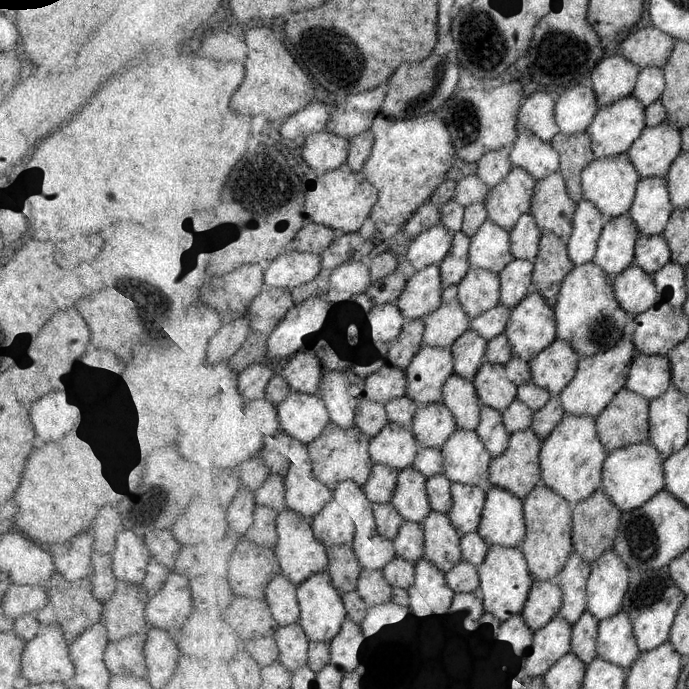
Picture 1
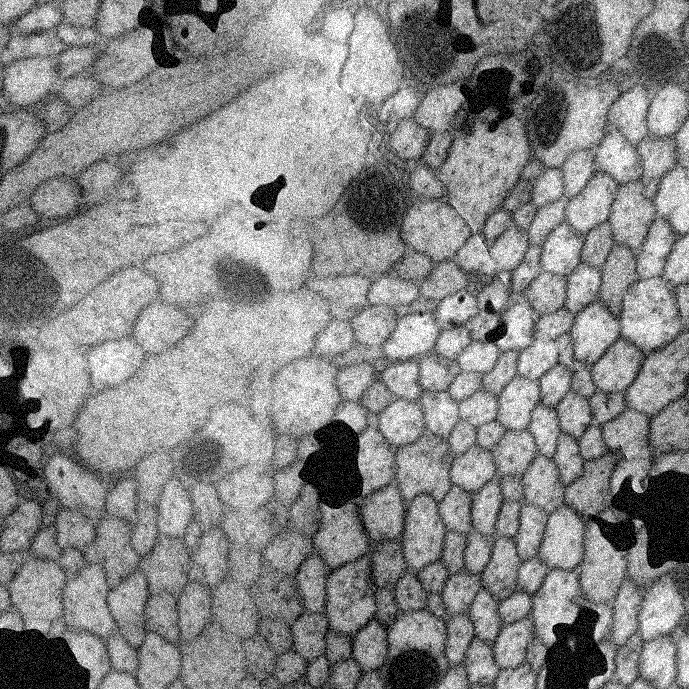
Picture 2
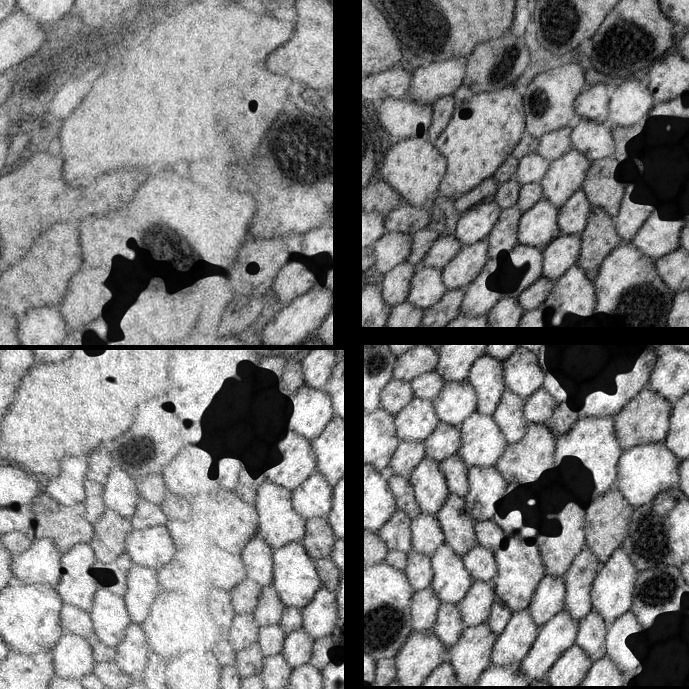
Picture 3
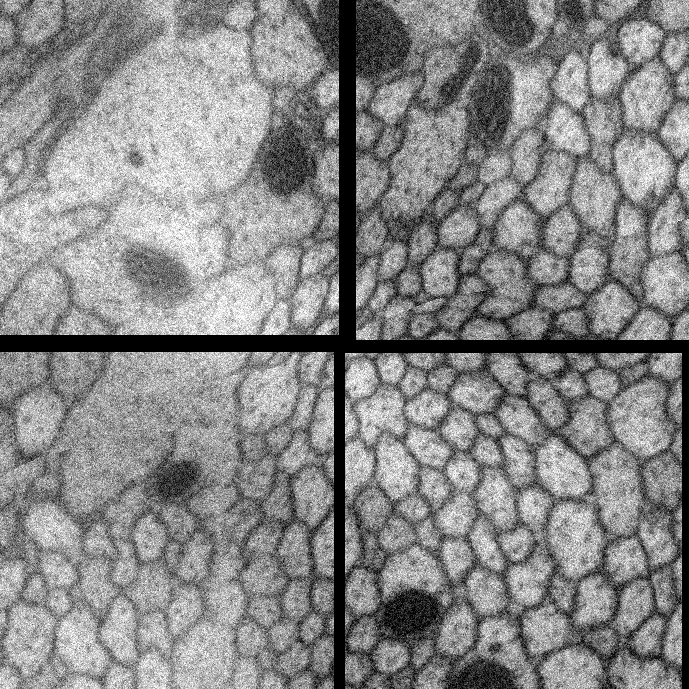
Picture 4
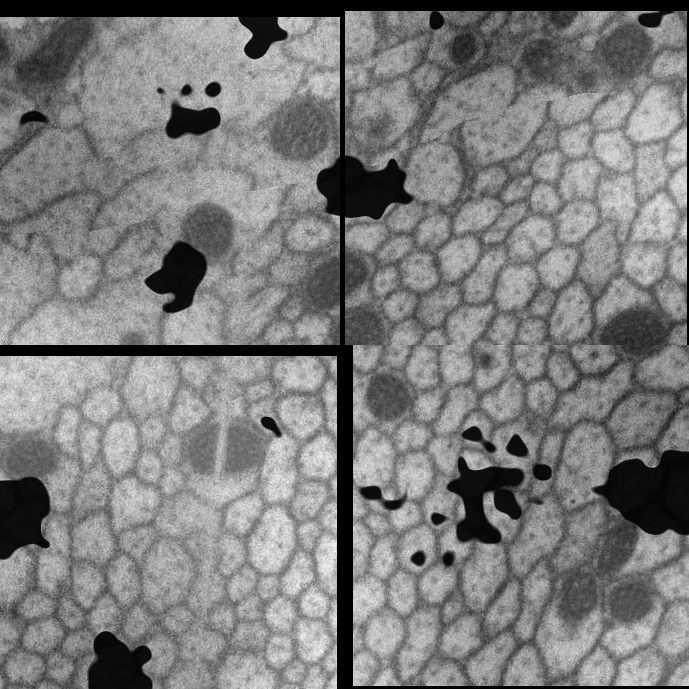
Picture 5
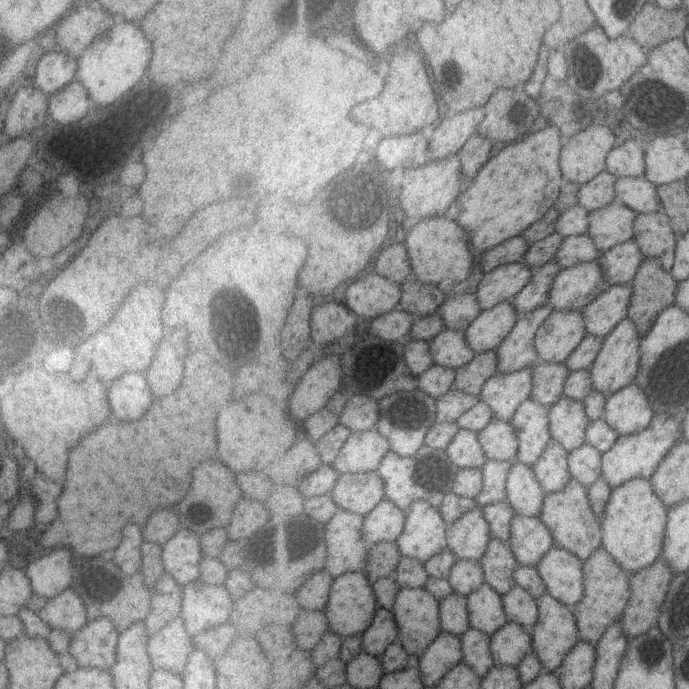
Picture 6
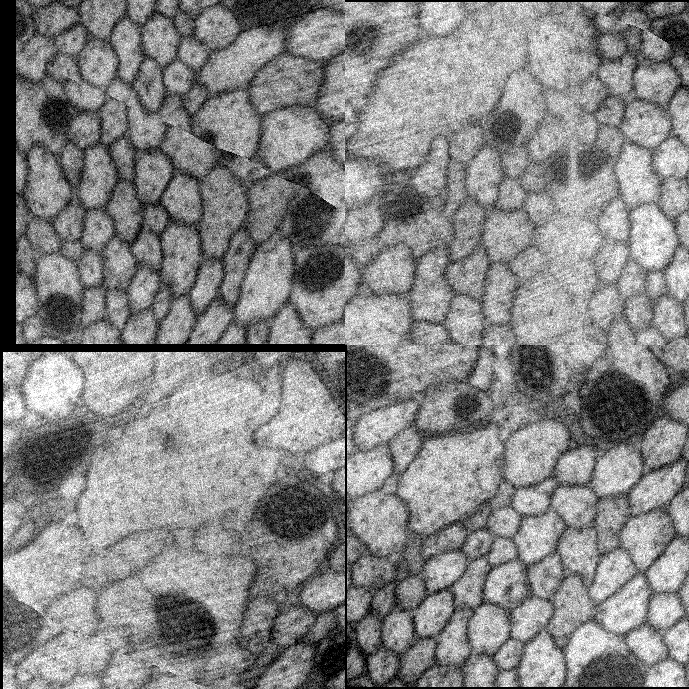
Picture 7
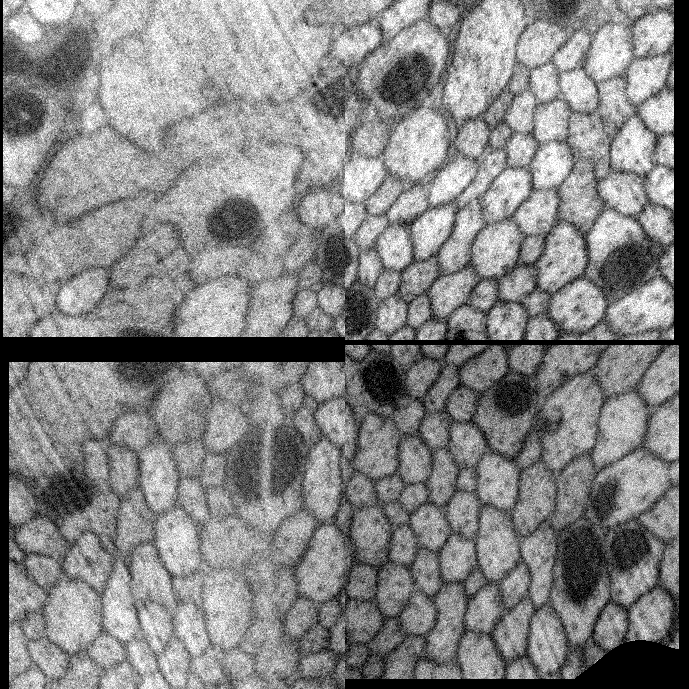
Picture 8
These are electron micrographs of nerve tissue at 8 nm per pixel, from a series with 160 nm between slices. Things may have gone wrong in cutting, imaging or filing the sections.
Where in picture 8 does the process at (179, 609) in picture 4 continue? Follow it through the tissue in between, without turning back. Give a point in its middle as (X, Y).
(189, 627)

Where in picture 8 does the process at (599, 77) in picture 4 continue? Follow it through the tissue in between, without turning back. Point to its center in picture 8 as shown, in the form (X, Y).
(613, 50)

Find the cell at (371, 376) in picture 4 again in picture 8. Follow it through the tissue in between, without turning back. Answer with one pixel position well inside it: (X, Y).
(328, 377)

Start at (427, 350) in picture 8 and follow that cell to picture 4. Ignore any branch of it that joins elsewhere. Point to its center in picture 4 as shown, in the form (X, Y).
(476, 394)

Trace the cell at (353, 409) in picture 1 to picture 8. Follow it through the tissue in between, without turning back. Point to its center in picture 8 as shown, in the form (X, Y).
(354, 315)

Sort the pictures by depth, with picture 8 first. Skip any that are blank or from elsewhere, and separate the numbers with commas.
8, 5, 6, 7, 3, 1, 2, 4

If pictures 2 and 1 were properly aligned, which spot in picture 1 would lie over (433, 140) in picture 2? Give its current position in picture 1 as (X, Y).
(359, 148)

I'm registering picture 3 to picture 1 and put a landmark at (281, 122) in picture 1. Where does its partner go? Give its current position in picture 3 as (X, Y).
(328, 93)

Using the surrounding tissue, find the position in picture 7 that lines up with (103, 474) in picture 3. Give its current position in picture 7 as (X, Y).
(477, 158)

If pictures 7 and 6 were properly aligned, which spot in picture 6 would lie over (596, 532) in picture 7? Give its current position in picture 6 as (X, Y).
(668, 212)

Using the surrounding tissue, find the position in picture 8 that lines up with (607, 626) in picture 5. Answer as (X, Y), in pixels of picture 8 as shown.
(618, 567)

